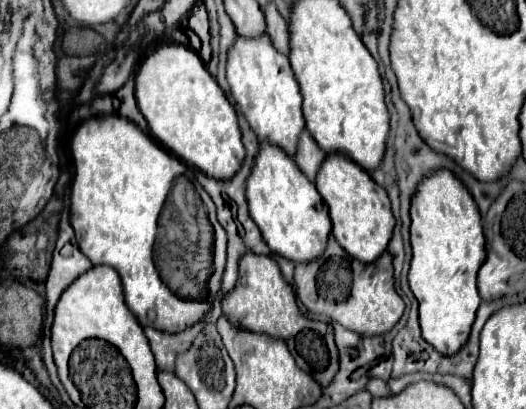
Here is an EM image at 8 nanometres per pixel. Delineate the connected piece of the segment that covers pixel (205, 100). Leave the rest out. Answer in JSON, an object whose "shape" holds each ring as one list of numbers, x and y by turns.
{"shape":[[161,45,143,61,135,79,135,97,151,135,175,157,217,181,231,181,239,173,245,147,237,113,193,51,181,45]]}

